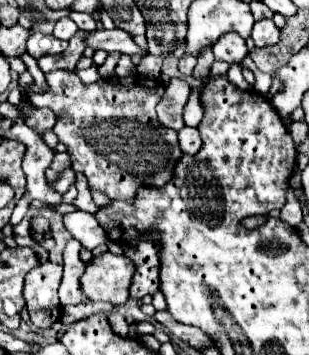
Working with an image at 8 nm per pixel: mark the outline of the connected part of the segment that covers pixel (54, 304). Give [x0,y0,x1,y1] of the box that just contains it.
[24,262,62,328]

